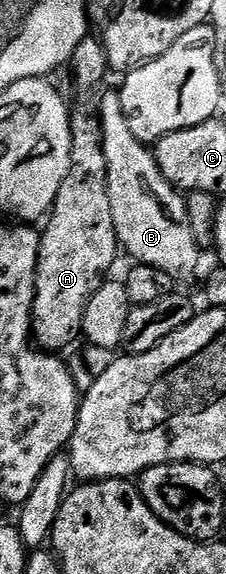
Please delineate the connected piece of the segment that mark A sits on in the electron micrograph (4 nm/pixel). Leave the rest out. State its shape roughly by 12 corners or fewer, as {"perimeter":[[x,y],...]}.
{"perimeter":[[72,110],[71,167],[40,230],[36,348],[82,336],[119,246],[101,118]]}

